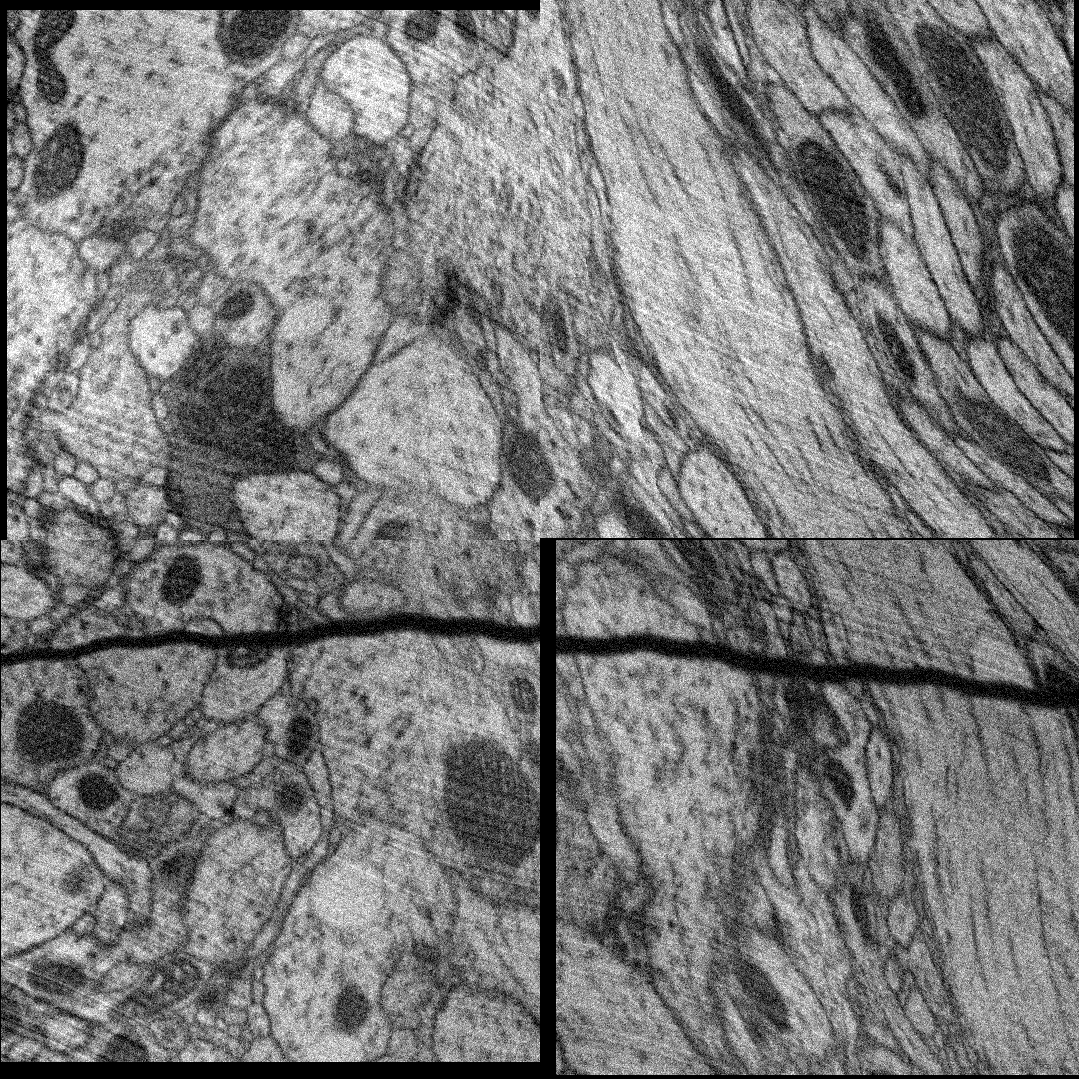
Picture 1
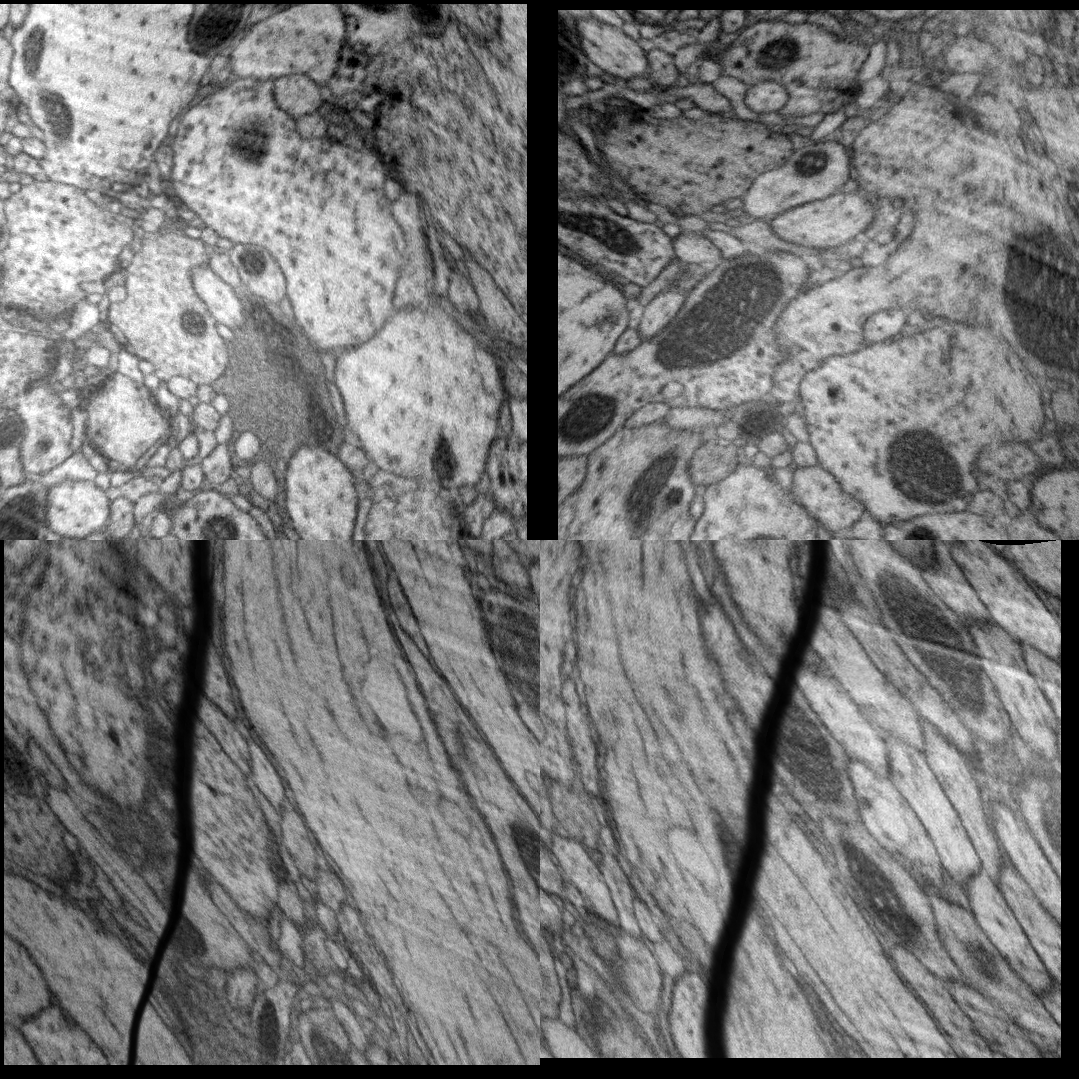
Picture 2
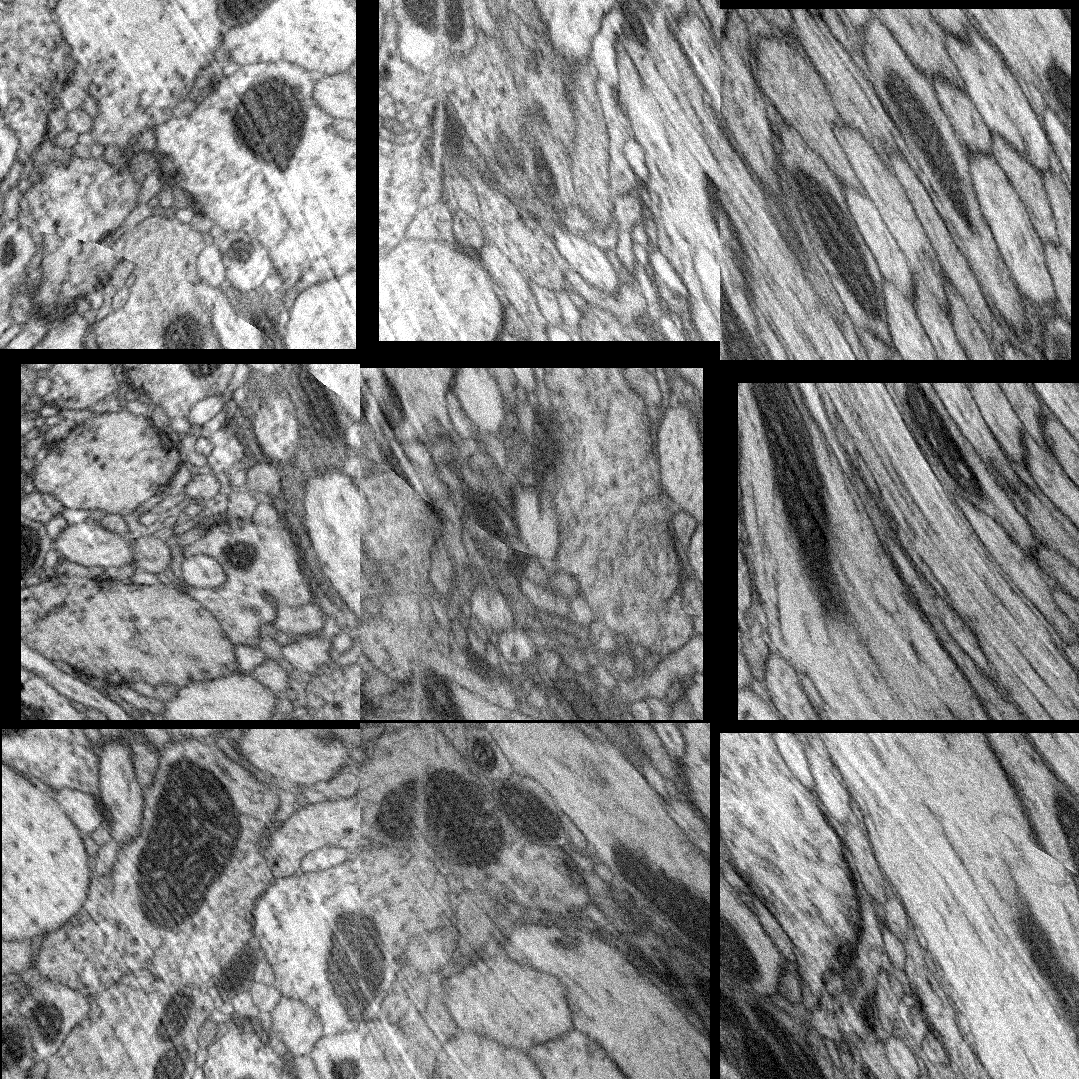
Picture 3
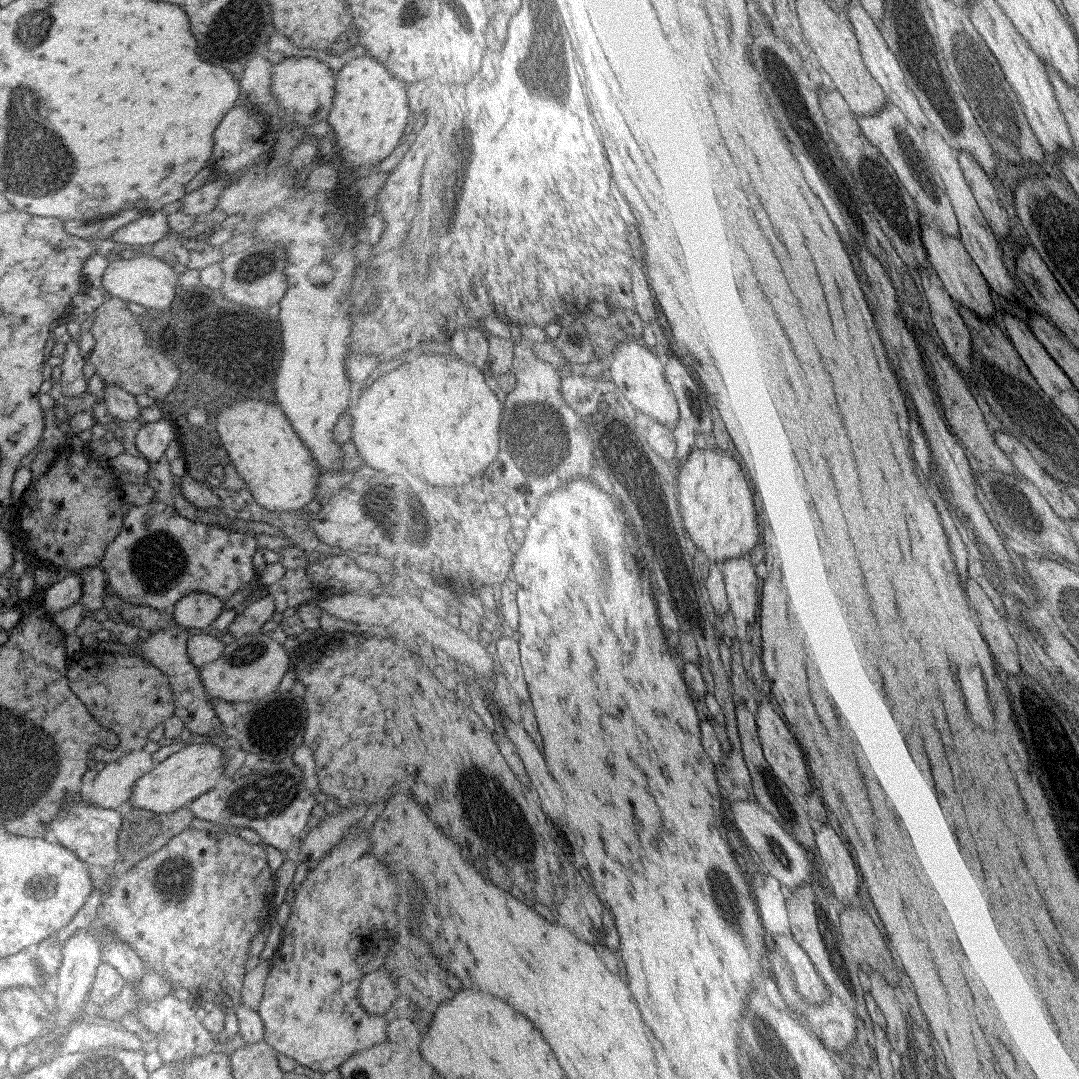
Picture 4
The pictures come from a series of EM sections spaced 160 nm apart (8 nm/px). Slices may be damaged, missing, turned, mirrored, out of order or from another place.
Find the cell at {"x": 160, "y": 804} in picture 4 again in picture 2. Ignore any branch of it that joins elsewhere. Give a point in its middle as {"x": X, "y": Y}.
{"x": 821, "y": 225}

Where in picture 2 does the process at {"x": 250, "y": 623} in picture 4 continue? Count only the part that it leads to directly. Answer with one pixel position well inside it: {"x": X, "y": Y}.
{"x": 822, "y": 74}

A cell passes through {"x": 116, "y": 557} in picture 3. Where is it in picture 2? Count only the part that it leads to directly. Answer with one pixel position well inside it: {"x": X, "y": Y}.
{"x": 78, "y": 510}

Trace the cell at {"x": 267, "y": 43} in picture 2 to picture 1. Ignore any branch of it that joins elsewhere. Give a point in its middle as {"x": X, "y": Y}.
{"x": 378, "y": 86}

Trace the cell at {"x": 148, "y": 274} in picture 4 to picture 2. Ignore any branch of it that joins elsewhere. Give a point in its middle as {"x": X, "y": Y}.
{"x": 220, "y": 298}

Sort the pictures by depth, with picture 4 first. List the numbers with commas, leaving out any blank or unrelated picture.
4, 1, 2, 3

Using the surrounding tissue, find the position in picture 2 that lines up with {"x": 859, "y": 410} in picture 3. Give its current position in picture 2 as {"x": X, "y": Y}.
{"x": 791, "y": 903}

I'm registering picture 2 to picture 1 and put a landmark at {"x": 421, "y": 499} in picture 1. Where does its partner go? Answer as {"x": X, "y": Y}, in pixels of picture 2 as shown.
{"x": 427, "y": 494}

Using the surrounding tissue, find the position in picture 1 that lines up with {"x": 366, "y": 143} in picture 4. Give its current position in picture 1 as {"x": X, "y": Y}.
{"x": 382, "y": 144}

